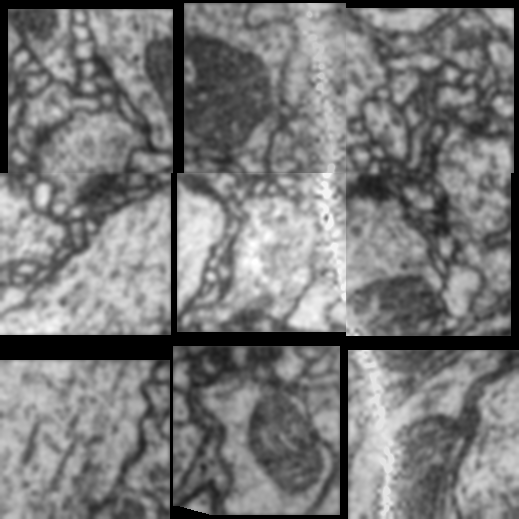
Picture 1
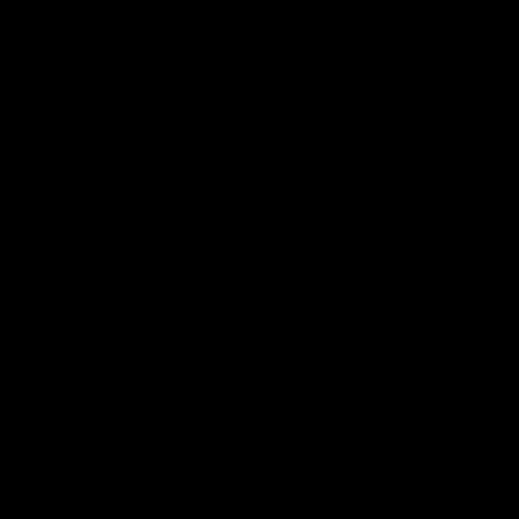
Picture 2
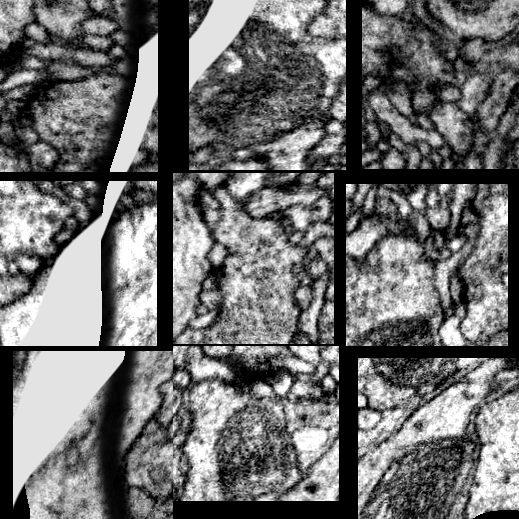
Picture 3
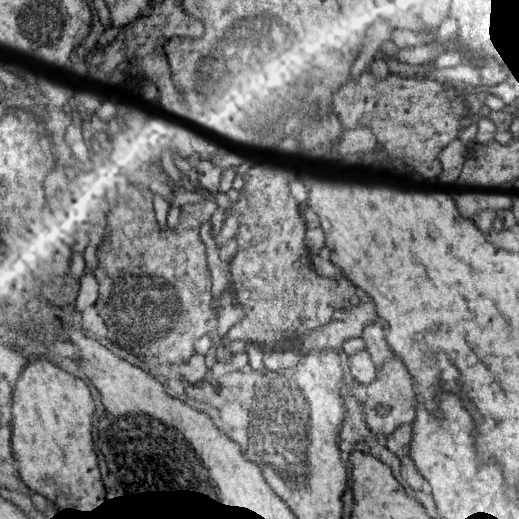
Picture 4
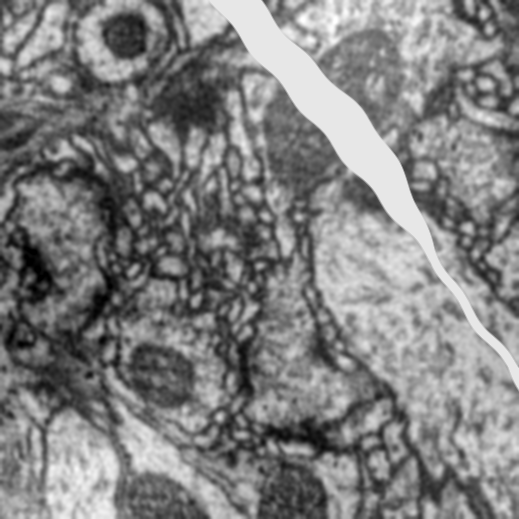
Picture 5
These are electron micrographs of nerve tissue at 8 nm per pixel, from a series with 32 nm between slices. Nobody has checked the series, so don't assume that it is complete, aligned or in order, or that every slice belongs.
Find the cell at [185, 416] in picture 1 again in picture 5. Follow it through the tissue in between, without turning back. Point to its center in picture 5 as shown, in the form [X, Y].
[377, 462]

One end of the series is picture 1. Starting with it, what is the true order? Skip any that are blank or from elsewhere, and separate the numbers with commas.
1, 3, 4, 5

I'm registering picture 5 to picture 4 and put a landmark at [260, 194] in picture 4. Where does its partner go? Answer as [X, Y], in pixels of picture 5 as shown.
[274, 290]

